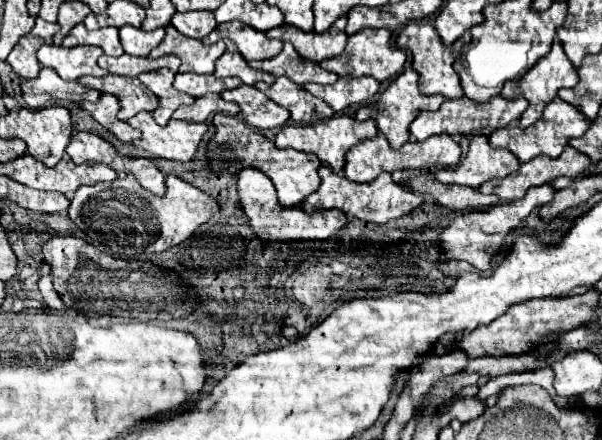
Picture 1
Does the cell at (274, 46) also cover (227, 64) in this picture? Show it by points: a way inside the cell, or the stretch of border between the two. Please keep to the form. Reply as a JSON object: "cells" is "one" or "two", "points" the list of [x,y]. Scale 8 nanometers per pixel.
{"cells":"two","points":[[224,39],[232,40],[238,46],[239,52],[243,55],[243,58],[245,58],[245,60],[249,63]]}

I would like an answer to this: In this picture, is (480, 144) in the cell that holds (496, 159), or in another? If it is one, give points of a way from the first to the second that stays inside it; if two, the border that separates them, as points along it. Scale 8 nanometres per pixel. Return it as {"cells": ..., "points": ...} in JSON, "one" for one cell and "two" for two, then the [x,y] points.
{"cells":"one","points":[[490,163]]}

